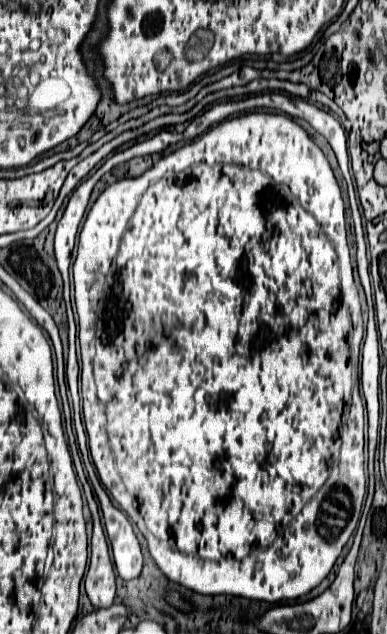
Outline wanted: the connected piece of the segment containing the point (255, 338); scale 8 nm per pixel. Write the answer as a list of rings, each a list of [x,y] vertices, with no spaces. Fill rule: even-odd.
[[[247,112],[243,116],[229,118],[211,126],[193,142],[187,142],[175,152],[162,156],[145,174],[137,178],[123,178],[107,186],[91,206],[81,228],[79,250],[73,264],[73,288],[79,316],[82,408],[92,459],[104,488],[143,532],[149,542],[149,552],[153,560],[159,562],[161,572],[169,580],[193,592],[233,594],[271,604],[283,600],[297,600],[323,582],[348,540],[354,538],[368,493],[364,453],[365,408],[360,395],[359,379],[364,323],[347,242],[350,232],[354,231],[354,227],[350,228],[350,224],[353,226],[353,220],[345,207],[329,160],[293,118],[275,112]],[[345,404],[349,404],[347,418],[357,418],[359,424],[345,426]],[[341,444],[345,454],[351,448],[361,450],[363,446],[363,462],[359,458],[343,458]]]

